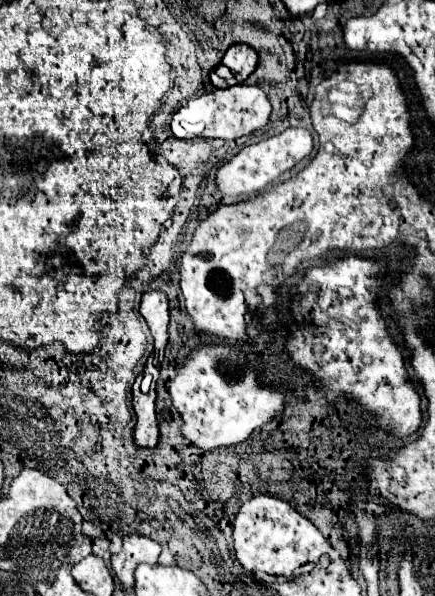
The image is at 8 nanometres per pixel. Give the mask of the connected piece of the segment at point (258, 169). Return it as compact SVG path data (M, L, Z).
M287 129L281 135L269 137L245 147L229 163L223 163L215 173L215 183L221 195L229 197L249 197L259 193L267 185L275 183L285 171L293 169L301 159L305 159L313 149L313 137L307 129Z

